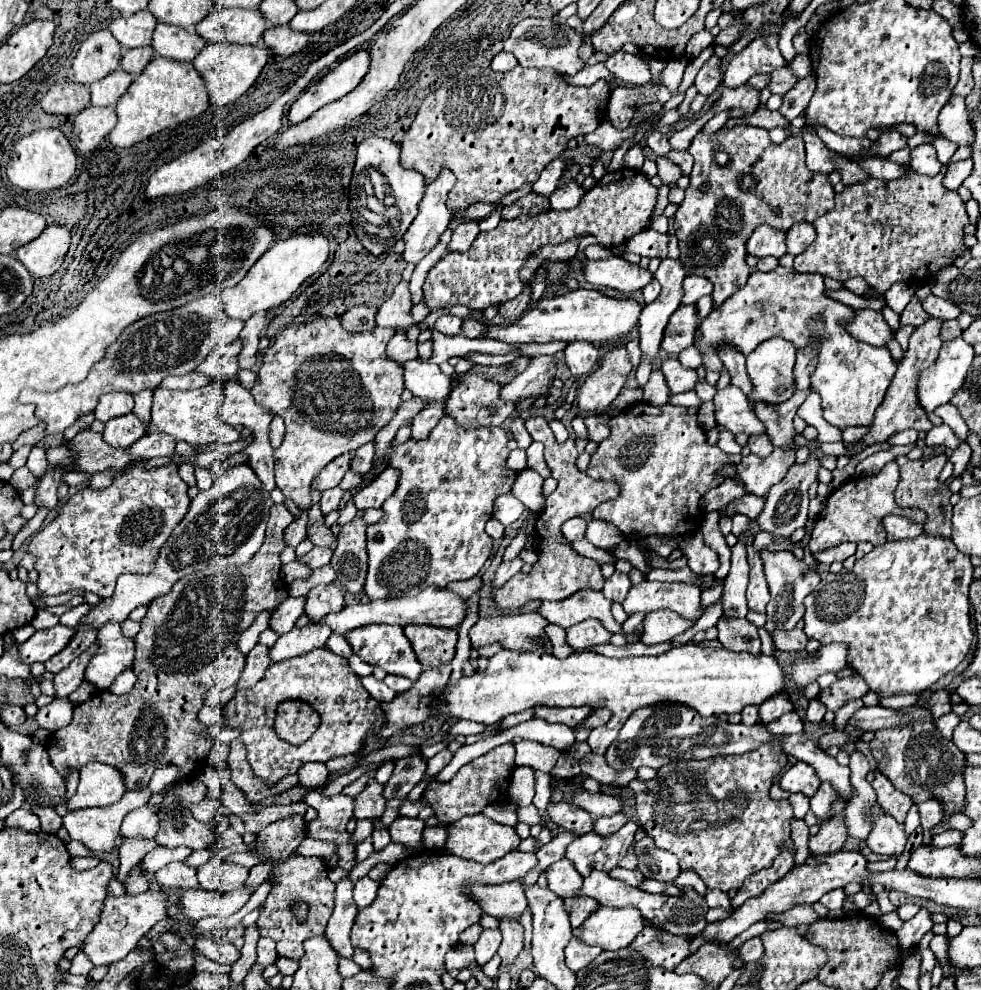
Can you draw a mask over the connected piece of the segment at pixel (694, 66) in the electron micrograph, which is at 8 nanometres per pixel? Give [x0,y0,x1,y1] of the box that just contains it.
[678,44,713,92]

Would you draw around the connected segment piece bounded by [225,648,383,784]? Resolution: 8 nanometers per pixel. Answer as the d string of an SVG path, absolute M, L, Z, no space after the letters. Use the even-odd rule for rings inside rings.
M317 648L309 654L271 664L253 688L239 690L225 706L225 724L239 730L239 738L247 748L247 760L255 776L275 784L287 774L297 774L305 762L327 762L335 756L357 754L367 734L381 728L383 710L379 702L361 688L361 678L351 672L345 658L329 652L327 648ZM291 698L311 704L321 718L317 732L301 746L291 746L279 740L273 732L277 706Z

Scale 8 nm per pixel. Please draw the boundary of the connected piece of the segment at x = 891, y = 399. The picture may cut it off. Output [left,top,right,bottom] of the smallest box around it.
[847,318,943,456]

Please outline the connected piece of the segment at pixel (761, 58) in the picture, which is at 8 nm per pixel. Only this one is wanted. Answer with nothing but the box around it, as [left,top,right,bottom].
[725,36,785,88]

